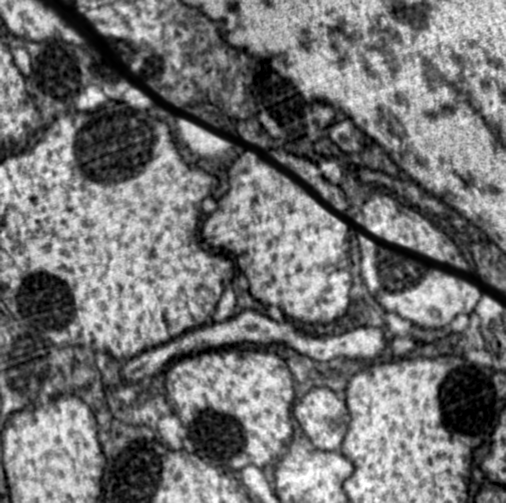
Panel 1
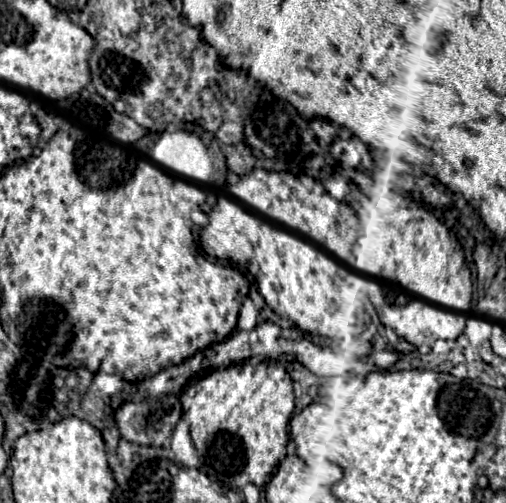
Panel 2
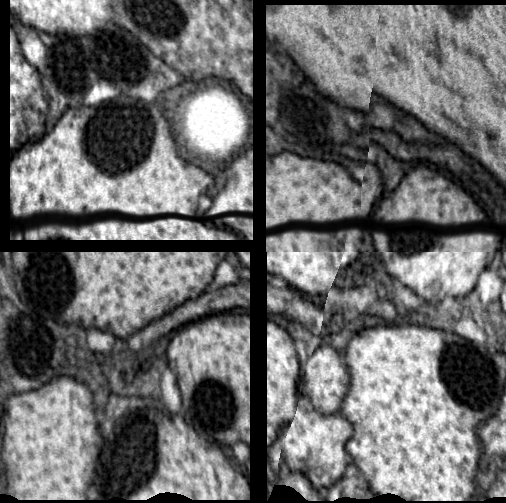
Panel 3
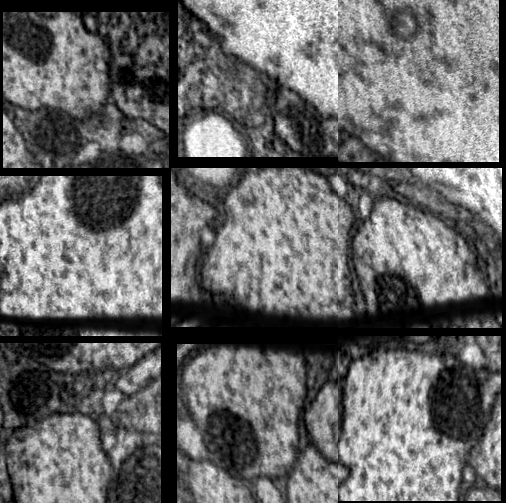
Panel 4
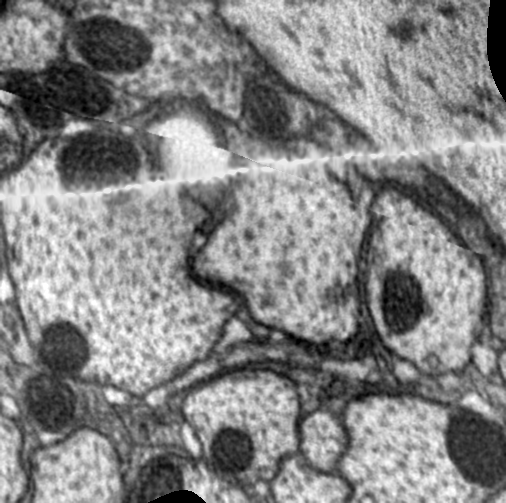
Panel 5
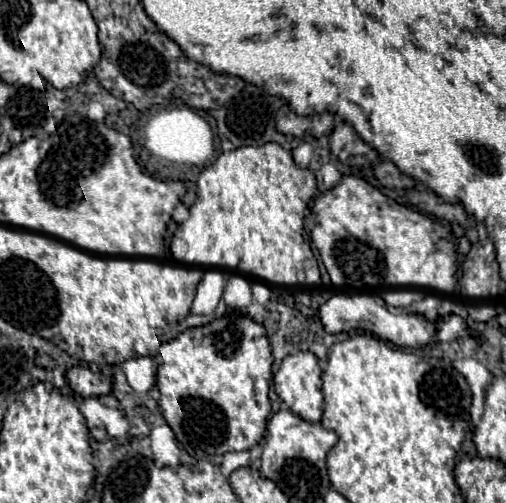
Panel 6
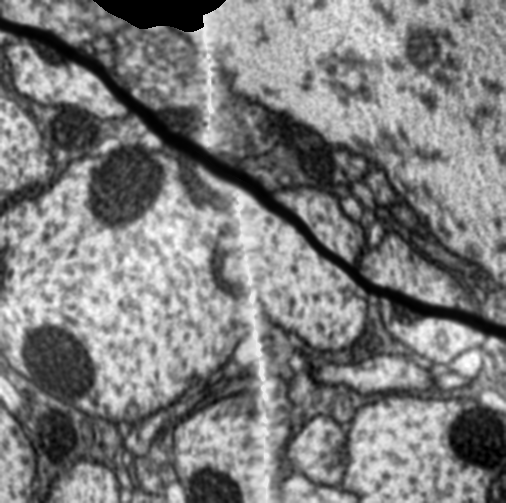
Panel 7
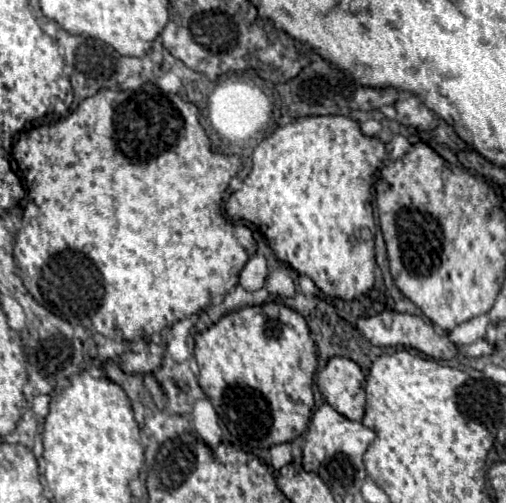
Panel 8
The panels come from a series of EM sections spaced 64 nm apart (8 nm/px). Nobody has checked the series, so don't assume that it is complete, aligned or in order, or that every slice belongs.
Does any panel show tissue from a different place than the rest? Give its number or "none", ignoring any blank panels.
none

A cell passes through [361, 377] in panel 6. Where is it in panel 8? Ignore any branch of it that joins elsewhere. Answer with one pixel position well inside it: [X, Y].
[434, 422]

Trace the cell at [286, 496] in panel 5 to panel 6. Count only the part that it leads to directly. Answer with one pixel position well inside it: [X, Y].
[294, 455]

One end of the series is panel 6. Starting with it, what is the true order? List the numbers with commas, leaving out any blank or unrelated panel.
6, 8, 7, 4, 1, 2, 3, 5

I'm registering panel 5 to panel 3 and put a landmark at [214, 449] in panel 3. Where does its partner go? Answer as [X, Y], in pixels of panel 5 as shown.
[237, 488]

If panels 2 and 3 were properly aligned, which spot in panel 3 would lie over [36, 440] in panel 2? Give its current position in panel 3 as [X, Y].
[31, 400]

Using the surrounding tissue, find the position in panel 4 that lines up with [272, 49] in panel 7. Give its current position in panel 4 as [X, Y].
[262, 8]

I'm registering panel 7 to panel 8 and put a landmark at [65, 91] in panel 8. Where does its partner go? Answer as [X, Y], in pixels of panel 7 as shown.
[47, 161]

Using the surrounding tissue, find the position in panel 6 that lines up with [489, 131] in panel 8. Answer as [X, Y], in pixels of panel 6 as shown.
[430, 161]

